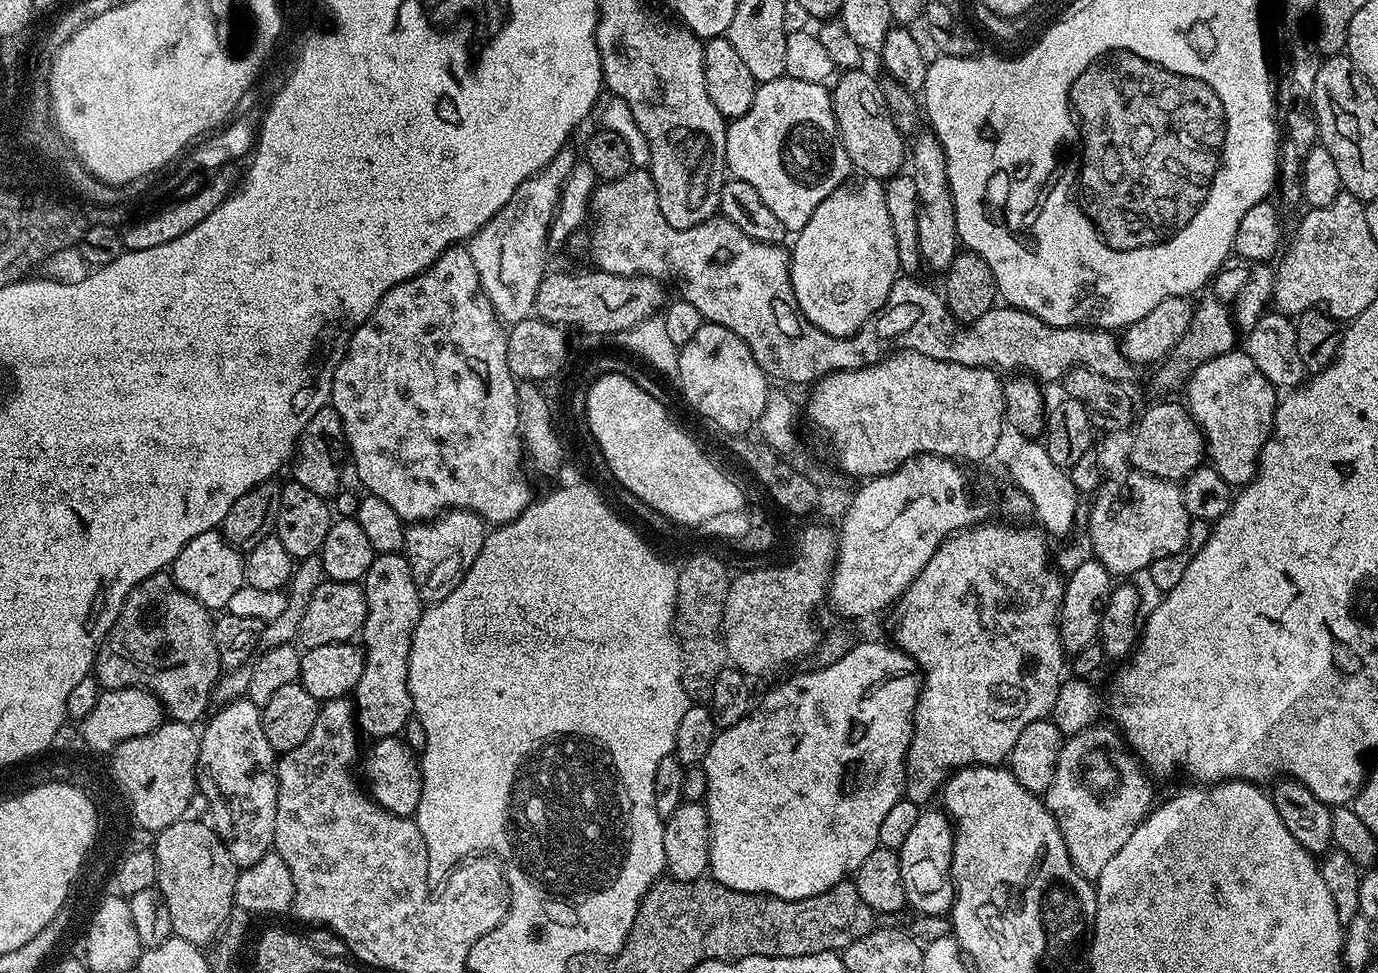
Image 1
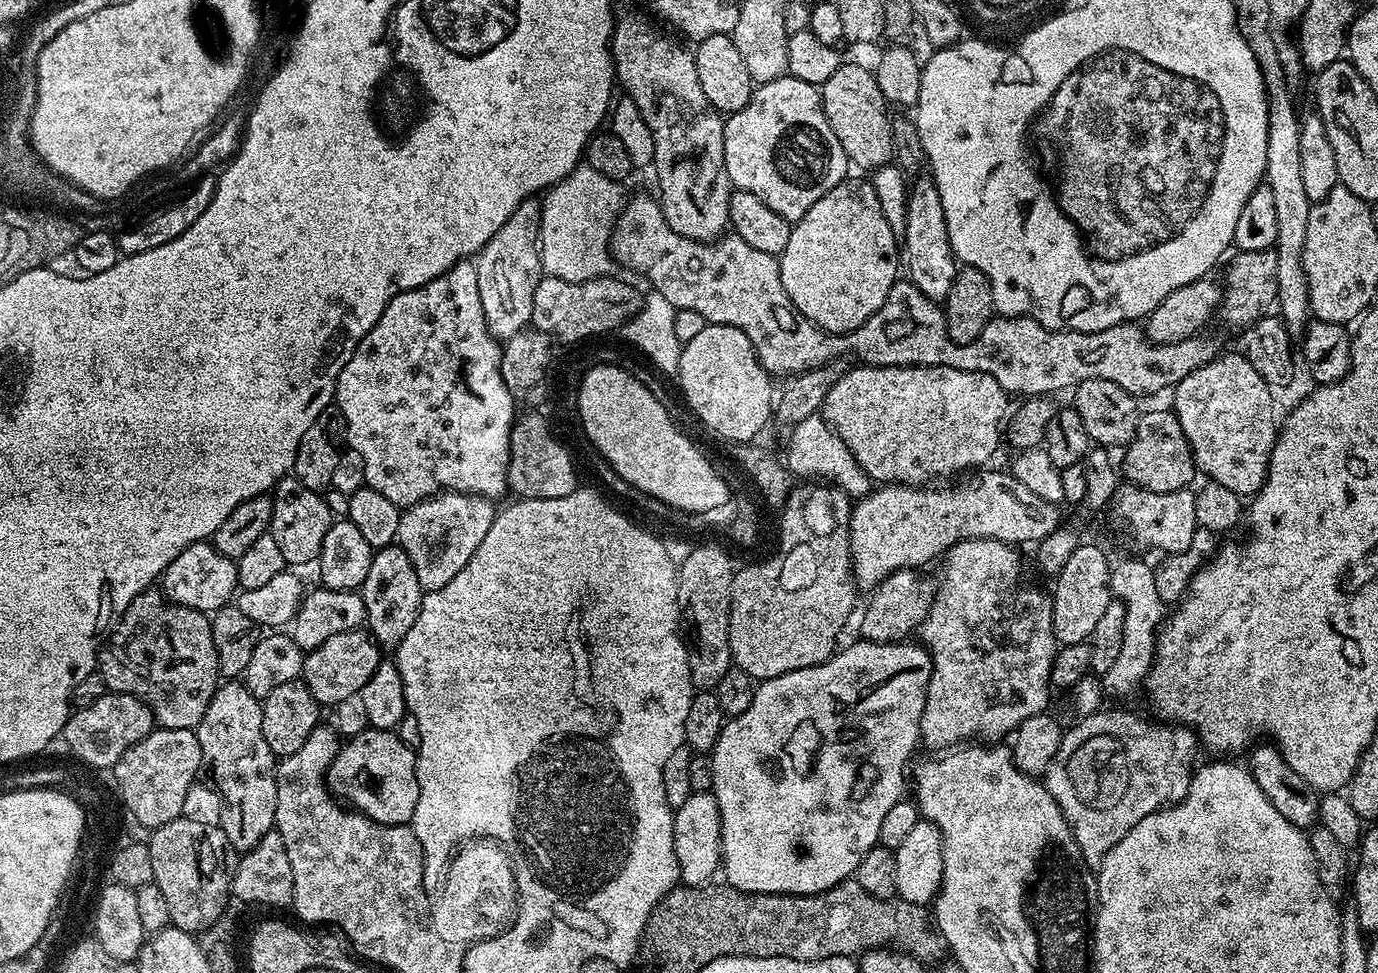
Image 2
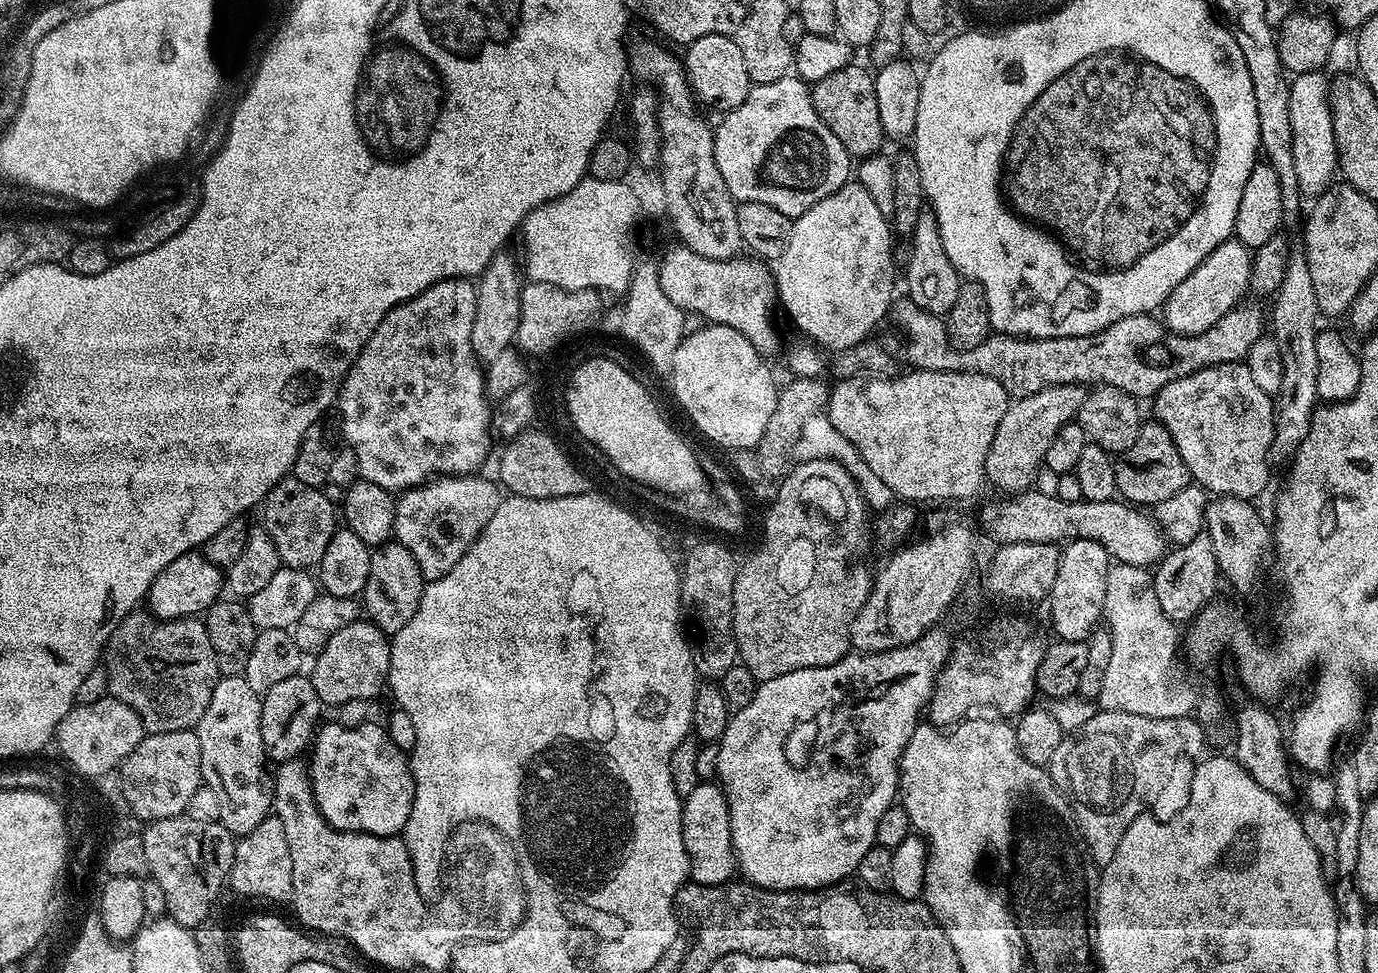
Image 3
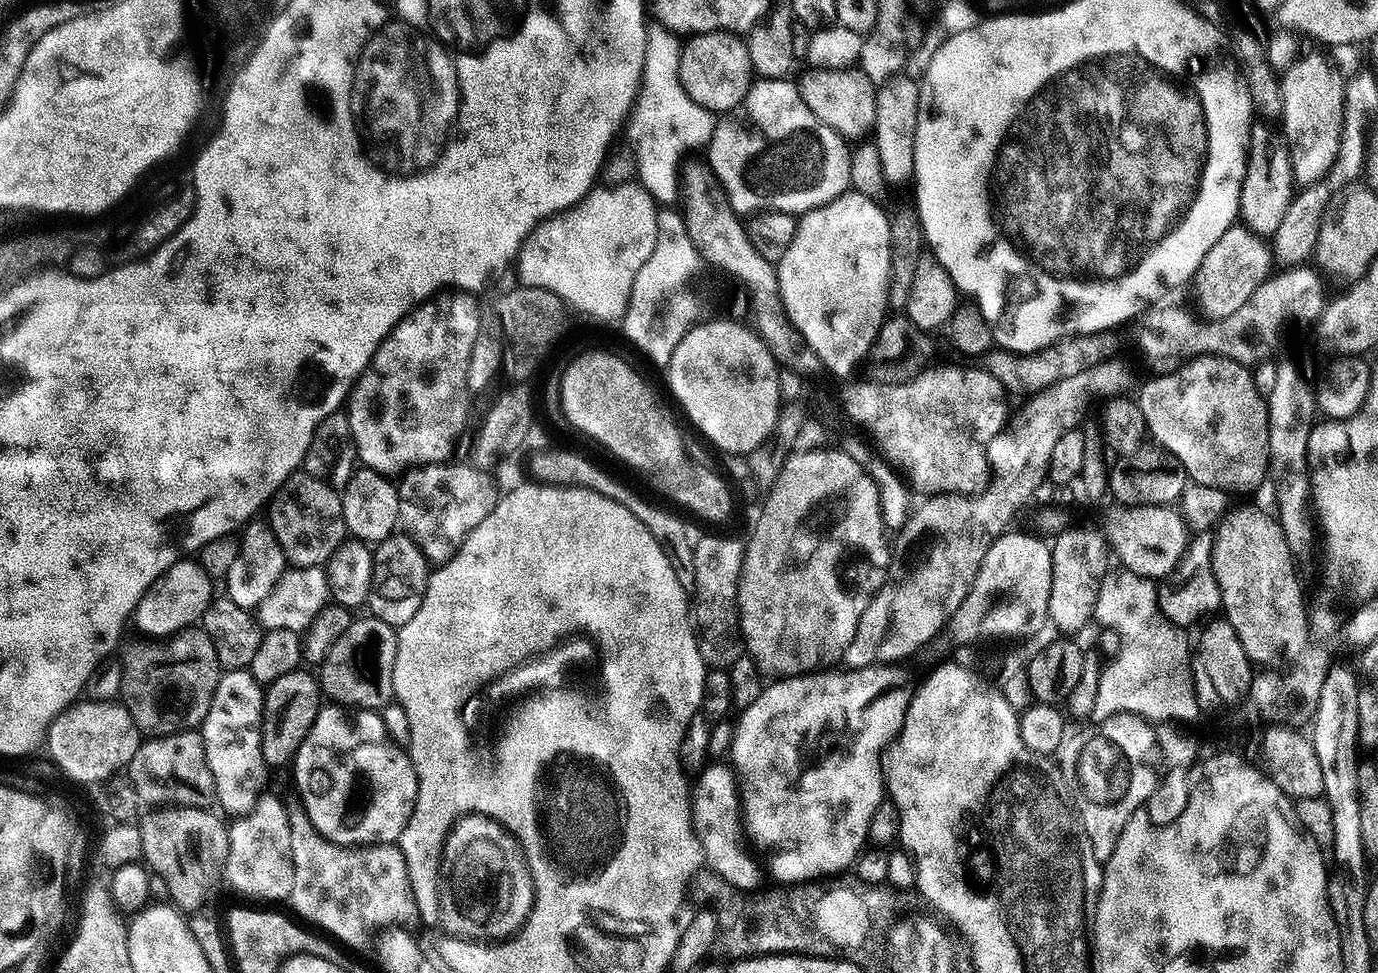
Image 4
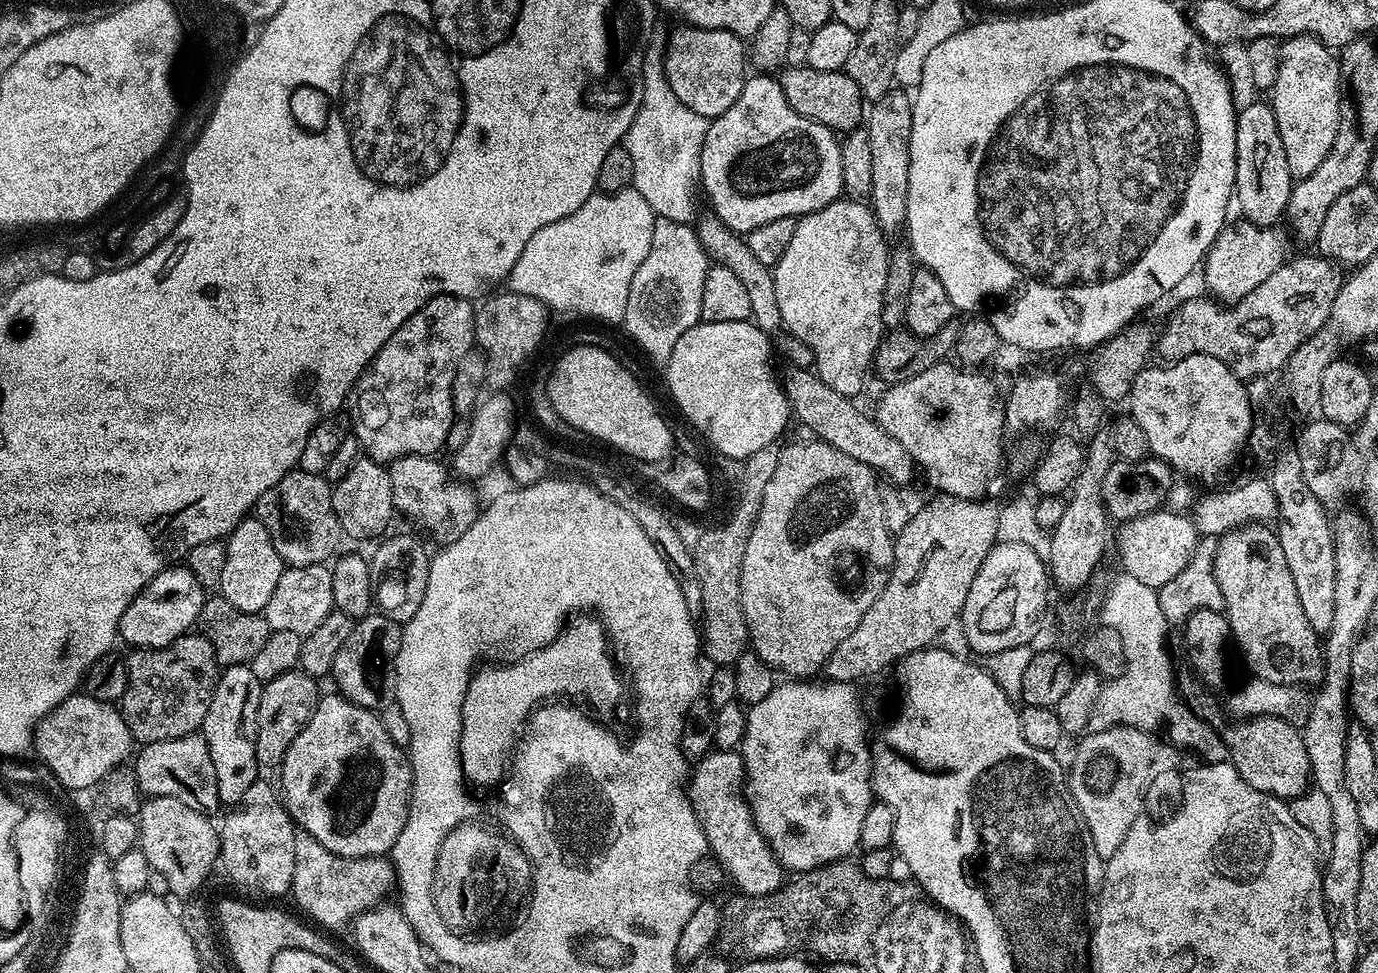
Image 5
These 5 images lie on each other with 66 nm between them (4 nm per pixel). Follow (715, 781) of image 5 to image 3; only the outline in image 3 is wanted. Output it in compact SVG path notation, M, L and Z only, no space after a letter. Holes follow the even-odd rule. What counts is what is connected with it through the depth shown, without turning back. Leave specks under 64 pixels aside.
M696 782L682 803L682 838L688 851L690 876L697 884L726 884L737 875L736 855L732 853L730 814L724 789L716 782Z

